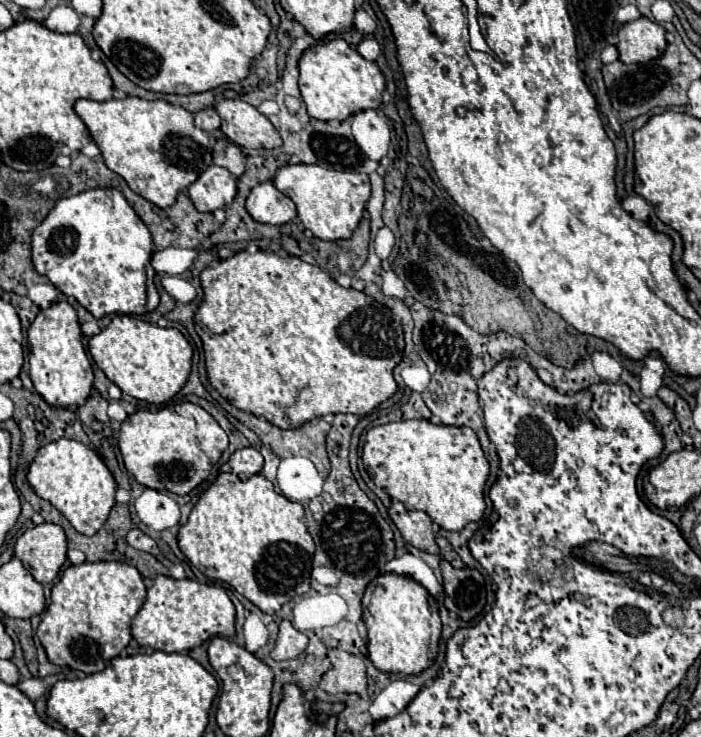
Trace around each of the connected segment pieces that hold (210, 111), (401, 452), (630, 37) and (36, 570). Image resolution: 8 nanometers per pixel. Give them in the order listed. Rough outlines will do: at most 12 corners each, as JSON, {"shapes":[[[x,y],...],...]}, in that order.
{"shapes":[[[205,108],[195,114],[199,128],[213,132],[219,128],[215,108]],[[375,426],[375,486],[445,530],[487,508],[489,462],[469,426]],[[645,16],[617,32],[619,60],[645,64],[665,52],[665,28]],[[57,524],[29,528],[15,558],[39,584],[57,578],[67,552]]]}

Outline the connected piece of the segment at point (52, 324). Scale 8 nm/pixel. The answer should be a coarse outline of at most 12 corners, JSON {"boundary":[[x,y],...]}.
{"boundary":[[41,310],[29,376],[55,408],[85,404],[93,368],[77,312]]}

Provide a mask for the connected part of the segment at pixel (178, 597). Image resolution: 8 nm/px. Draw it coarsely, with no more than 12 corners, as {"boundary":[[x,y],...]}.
{"boundary":[[157,576],[131,622],[139,646],[187,652],[235,636],[215,584]]}

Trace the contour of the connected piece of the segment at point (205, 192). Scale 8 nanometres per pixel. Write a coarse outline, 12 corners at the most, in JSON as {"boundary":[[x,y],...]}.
{"boundary":[[209,166],[191,186],[199,212],[227,208],[237,178]]}

